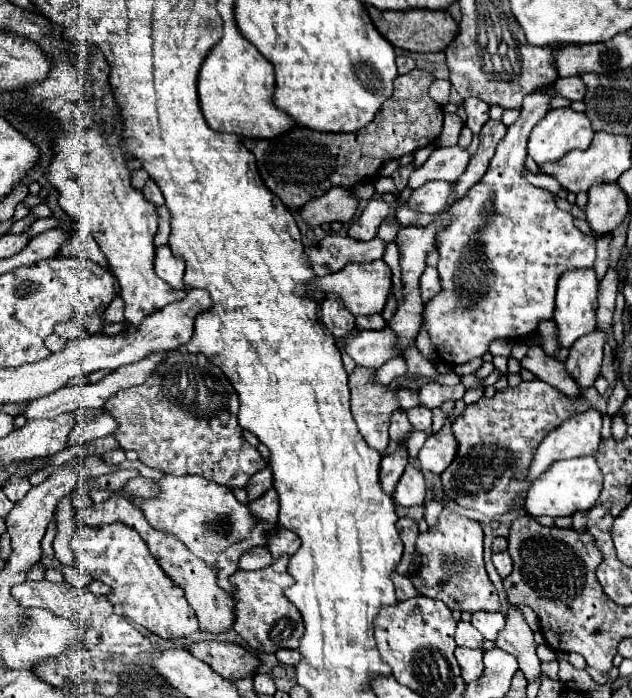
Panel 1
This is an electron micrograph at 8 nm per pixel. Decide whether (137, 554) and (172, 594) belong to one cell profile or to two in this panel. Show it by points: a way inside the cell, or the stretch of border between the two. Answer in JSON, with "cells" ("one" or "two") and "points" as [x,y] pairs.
{"cells":"one","points":[[150,579]]}

